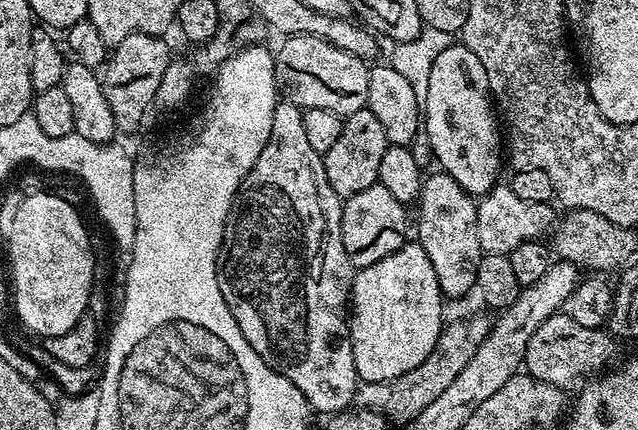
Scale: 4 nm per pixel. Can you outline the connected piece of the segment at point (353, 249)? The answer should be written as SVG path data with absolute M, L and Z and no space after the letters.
M379 182L366 186L366 190L358 190L358 194L347 197L342 204L342 246L346 250L346 258L350 258L353 269L359 270L366 266L374 266L376 262L382 262L390 254L394 254L401 246L409 243L408 236L408 212L406 204L394 198L386 186Z

